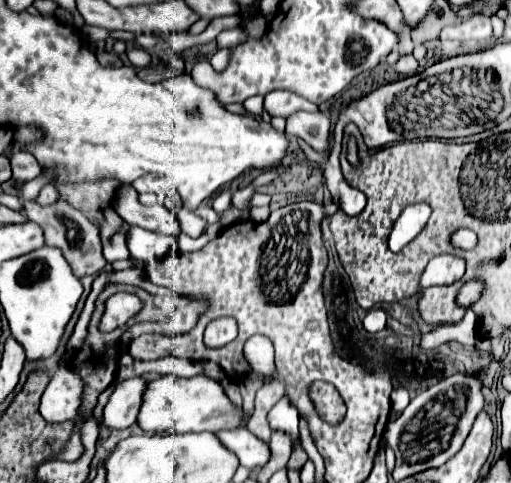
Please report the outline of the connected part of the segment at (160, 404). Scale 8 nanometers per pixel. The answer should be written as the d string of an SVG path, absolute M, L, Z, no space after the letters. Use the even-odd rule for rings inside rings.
M173 374L161 376L147 384L143 394L143 406L139 410L139 426L149 434L159 432L219 432L219 430L237 430L243 426L245 412L237 408L225 394L223 386L205 376L197 374L193 378L179 378Z

